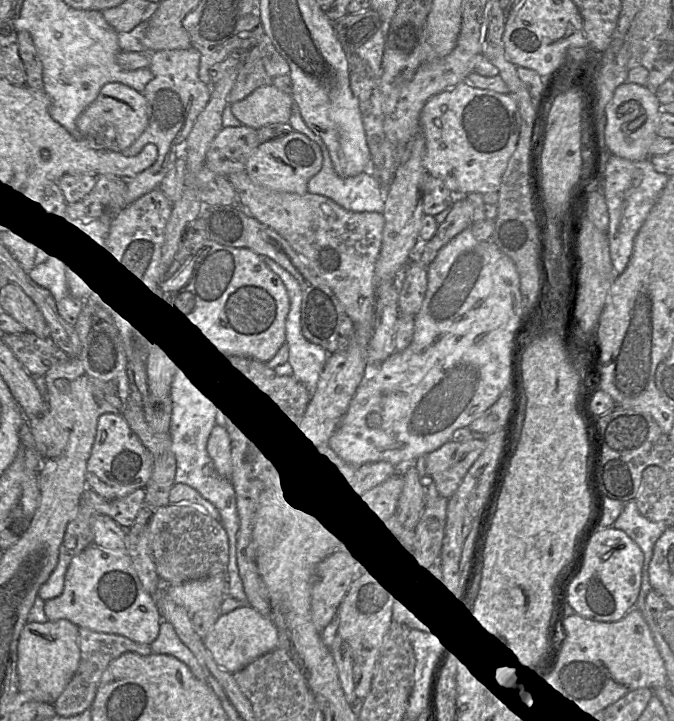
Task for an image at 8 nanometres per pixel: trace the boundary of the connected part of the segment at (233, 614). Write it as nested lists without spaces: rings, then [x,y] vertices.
[[[251,606],[237,608],[220,614],[209,633],[203,638],[205,647],[214,661],[224,670],[234,674],[257,658],[278,648],[278,629]]]

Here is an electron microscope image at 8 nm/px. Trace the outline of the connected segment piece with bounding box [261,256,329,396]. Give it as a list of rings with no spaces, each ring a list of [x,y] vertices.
[[[261,256],[266,265],[275,272],[283,281],[288,292],[290,309],[286,319],[286,341],[289,347],[288,363],[293,369],[293,375],[297,380],[305,385],[310,395],[315,393],[320,374],[328,359],[328,352],[321,346],[308,341],[302,332],[301,326],[301,304],[302,304],[302,290],[297,280],[274,260],[267,256]]]

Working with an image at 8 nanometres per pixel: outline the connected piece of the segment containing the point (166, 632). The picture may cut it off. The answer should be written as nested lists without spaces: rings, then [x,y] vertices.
[[[161,621],[159,634],[150,646],[153,653],[170,655],[177,658],[189,667],[197,679],[206,682],[206,675],[197,658],[181,641],[169,622]]]

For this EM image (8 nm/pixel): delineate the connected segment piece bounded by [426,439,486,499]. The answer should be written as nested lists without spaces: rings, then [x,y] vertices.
[[[471,439],[466,442],[448,441],[427,454],[427,473],[431,475],[441,496],[447,499],[452,497],[485,447],[486,441],[482,439]]]

